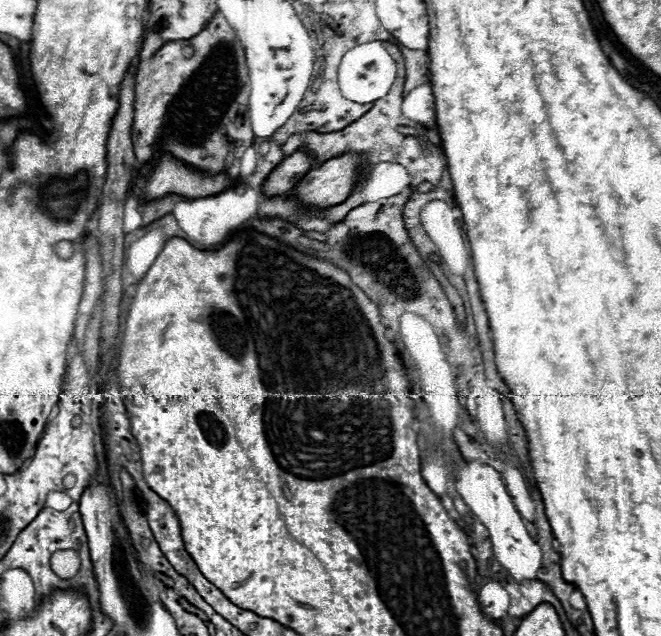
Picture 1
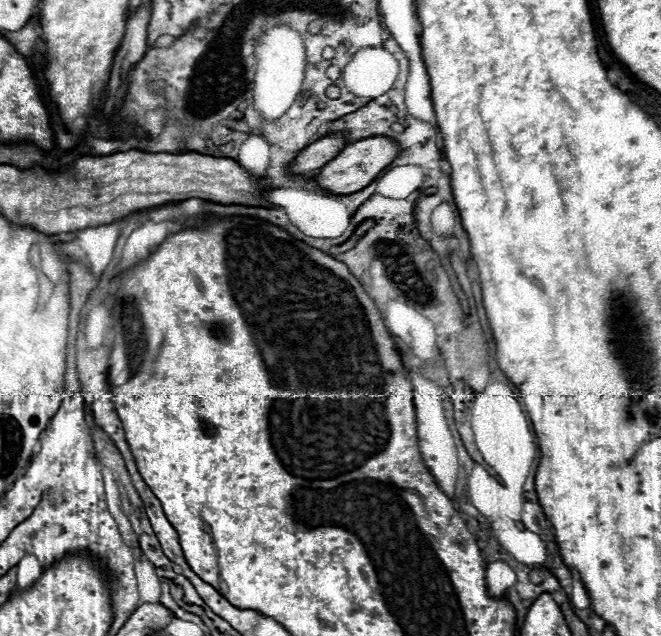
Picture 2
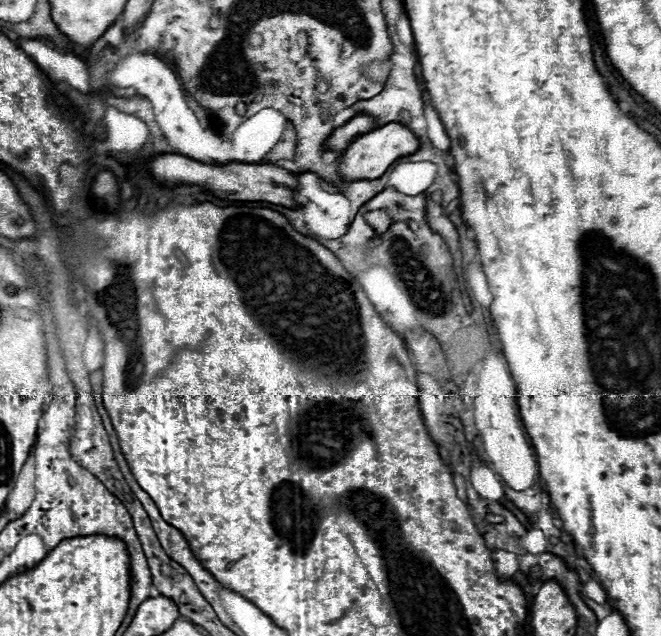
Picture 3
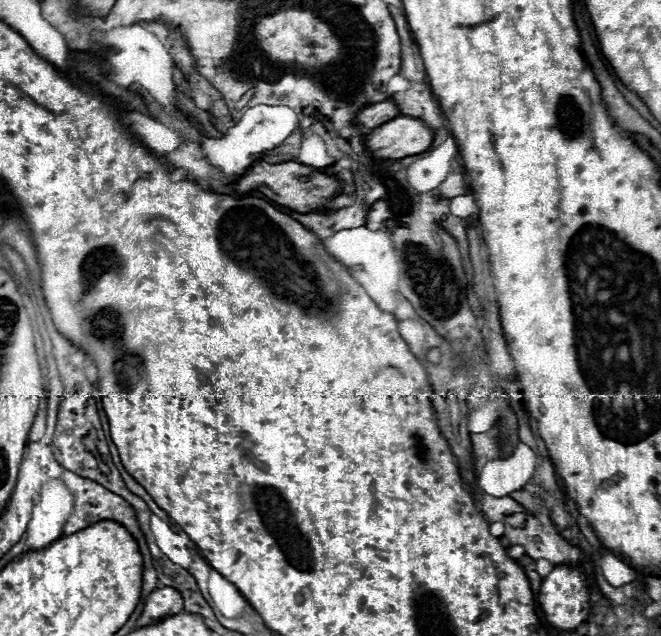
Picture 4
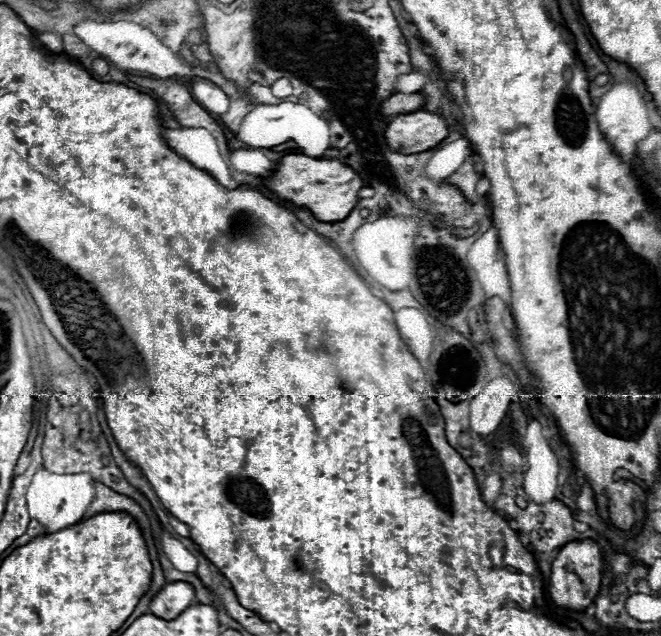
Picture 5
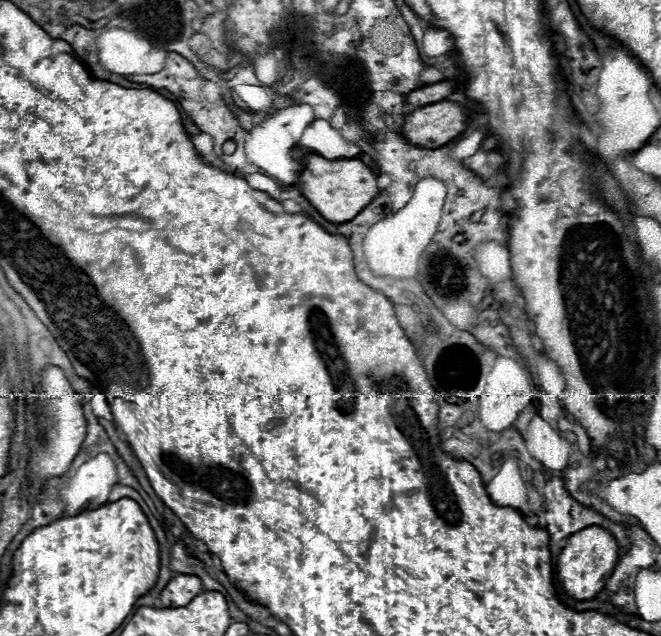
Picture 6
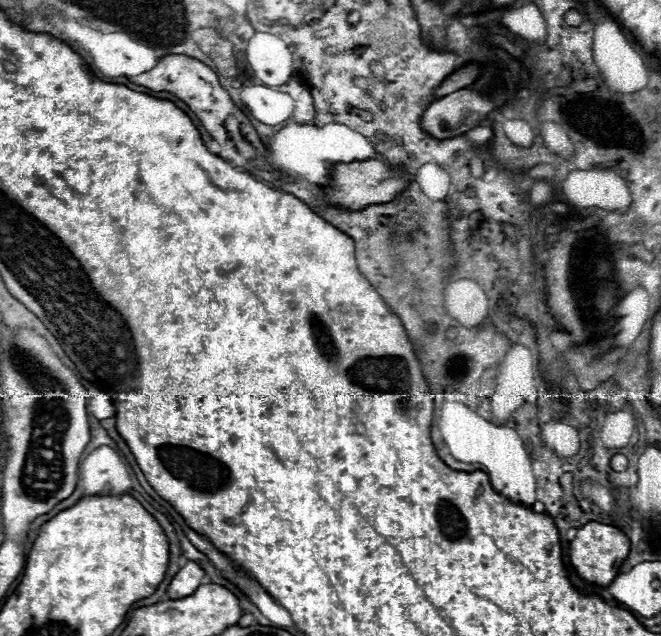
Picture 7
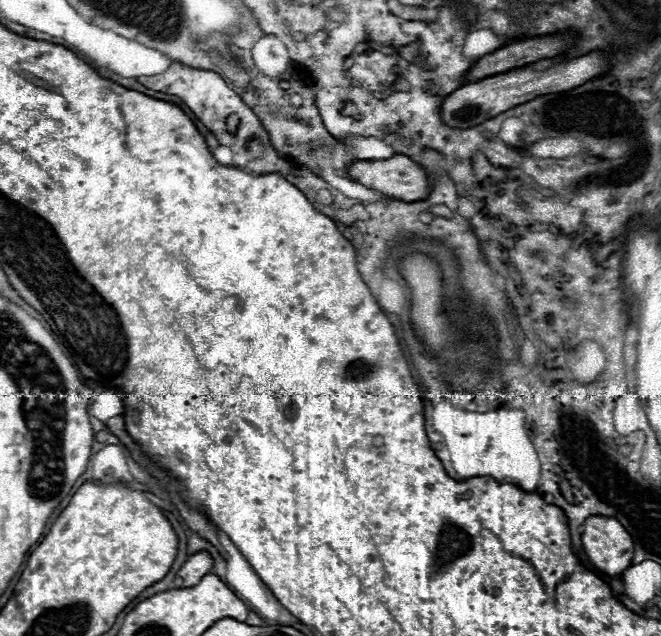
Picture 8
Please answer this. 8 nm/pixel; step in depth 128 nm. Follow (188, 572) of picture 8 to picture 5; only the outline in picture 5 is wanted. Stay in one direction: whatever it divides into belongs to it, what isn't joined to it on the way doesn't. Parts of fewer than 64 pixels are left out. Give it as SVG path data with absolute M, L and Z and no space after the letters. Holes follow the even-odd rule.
M172 582L166 584L150 602L150 612L164 618L174 620L184 608L188 608L194 600L194 586L190 582Z

